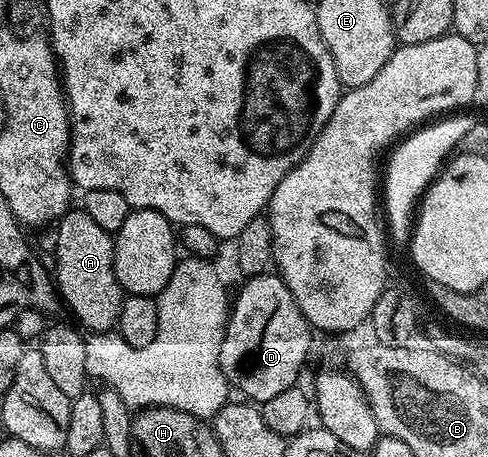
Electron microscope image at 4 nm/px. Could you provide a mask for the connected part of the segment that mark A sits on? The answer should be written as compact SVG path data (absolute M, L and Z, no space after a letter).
M71 208L68 209L67 213L59 219L57 225L54 227L55 230L55 270L53 266L53 281L59 291L59 296L62 305L68 306L69 309L75 313L74 321L78 323L84 331L87 332L111 332L116 329L117 323L119 321L119 313L121 312L121 304L123 303L125 297L125 291L119 286L119 281L115 275L115 239L111 233L105 228L101 228L101 224L96 224L93 219L85 213L82 208Z

